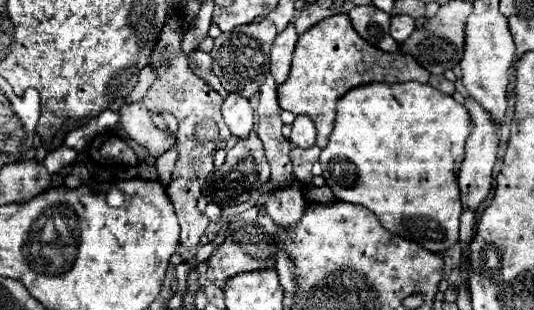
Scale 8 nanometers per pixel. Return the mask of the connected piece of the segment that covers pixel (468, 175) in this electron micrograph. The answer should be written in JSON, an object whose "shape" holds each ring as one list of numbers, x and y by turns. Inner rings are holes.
{"shape":[[468,97,464,105,470,113,470,121,472,121,474,129,466,139,466,159,464,159,462,169,460,169,460,195,462,195,462,205,464,207,468,207,472,211,478,211,478,207,482,205,482,201,486,199,486,195,492,189,492,169,494,169,494,163,496,163,500,129,496,129,496,123,490,117,490,113,486,113,486,109,482,109,482,105,476,103,472,97]]}

